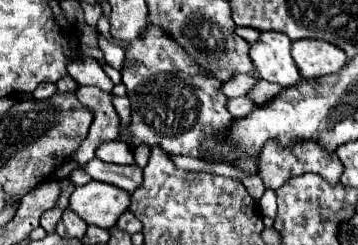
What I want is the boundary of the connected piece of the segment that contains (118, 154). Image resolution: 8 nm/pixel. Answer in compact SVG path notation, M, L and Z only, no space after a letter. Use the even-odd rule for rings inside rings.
M115 139L115 141L109 141L109 143L103 143L97 153L95 153L101 161L107 161L107 163L117 163L117 165L133 165L133 151L129 149L129 145L121 143L121 139Z

